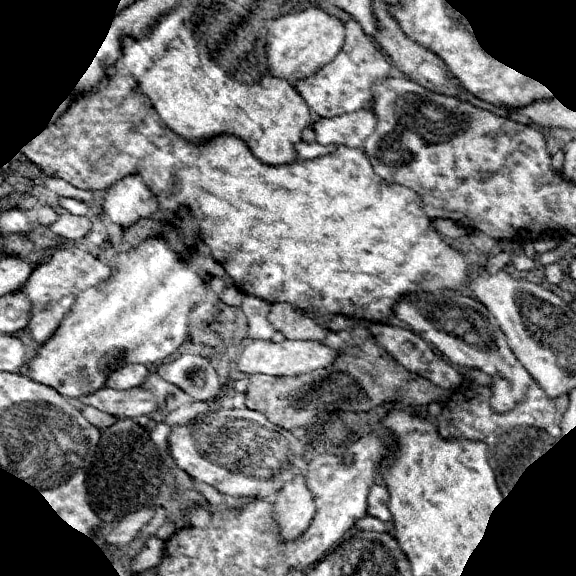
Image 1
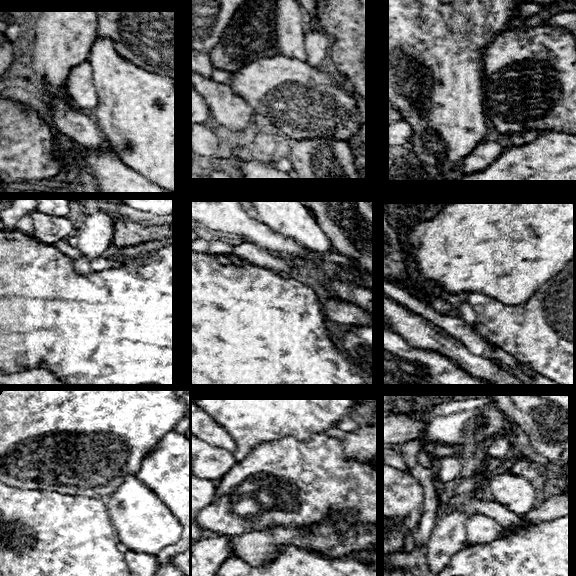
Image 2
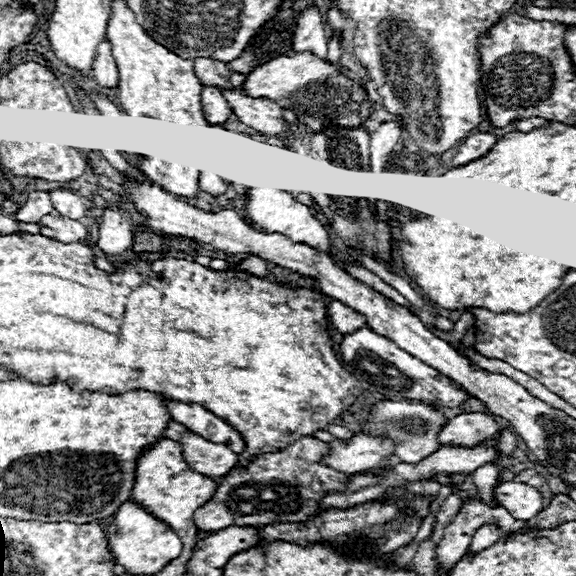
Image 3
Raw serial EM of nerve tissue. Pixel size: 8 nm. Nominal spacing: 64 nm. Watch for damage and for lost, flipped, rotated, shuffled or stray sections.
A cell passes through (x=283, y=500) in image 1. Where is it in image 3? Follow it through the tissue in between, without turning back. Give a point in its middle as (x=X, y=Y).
(x=381, y=142)

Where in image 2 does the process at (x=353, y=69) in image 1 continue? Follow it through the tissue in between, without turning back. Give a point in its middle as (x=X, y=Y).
(x=170, y=472)

